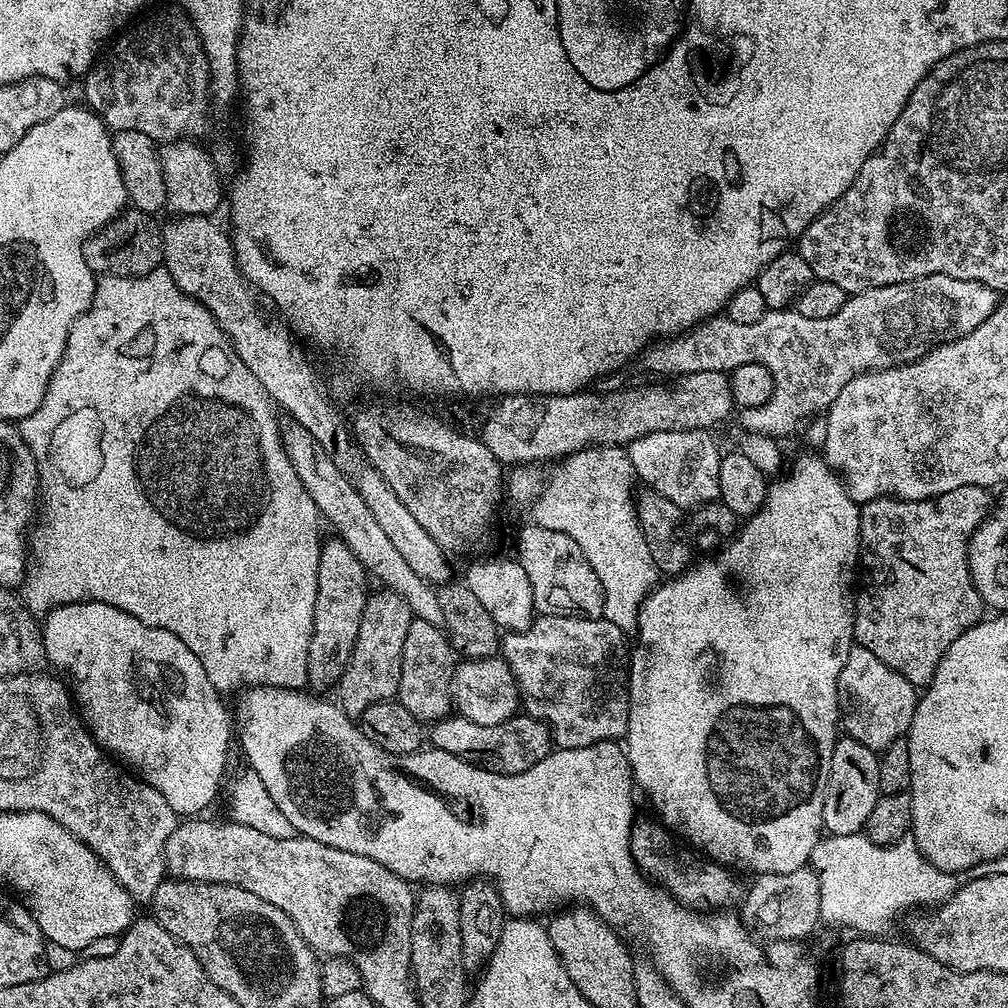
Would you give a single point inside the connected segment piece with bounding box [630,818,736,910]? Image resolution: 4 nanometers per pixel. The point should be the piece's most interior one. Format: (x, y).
(698, 883)

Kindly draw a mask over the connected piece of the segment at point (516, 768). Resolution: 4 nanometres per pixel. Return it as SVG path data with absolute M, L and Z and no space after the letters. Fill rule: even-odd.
M449 714L443 720L435 721L427 729L426 736L431 747L446 750L446 754L454 754L488 772L507 776L530 770L530 766L542 762L542 758L546 758L554 748L548 727L527 714L511 716L506 722L494 726L478 726L478 722L470 722L465 716Z

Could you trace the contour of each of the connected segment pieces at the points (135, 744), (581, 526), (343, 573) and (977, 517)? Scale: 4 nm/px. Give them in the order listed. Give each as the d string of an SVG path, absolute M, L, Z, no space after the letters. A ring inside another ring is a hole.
M87 600L81 604L62 604L59 608L53 609L43 617L42 635L47 663L49 665L52 663L57 668L57 670L55 669L57 673L65 672L72 679L70 688L74 693L75 703L79 705L79 715L88 731L91 732L93 740L100 745L101 749L105 753L113 752L113 754L108 753L113 757L133 756L134 759L140 760L142 767L152 768L153 774L156 775L157 781L155 780L155 783L157 785L172 784L171 799L173 801L184 800L185 813L183 812L183 815L185 817L195 817L197 814L203 813L200 812L203 808L210 807L212 799L216 796L216 791L220 788L220 779L224 776L224 767L228 764L228 743L231 740L233 743L234 728L230 723L229 709L227 712L224 709L223 702L220 701L223 700L221 693L217 692L216 687L210 682L206 670L202 670L202 662L198 662L198 658L190 650L190 646L186 646L186 642L182 642L174 634L170 634L170 630L146 626L146 622L138 622L138 618L134 618L106 602L98 602L97 600Z
M597 446L587 449L585 452L576 452L561 464L564 465L553 476L551 473L550 482L545 483L540 497L537 498L535 504L531 505L531 519L538 526L546 526L546 530L558 530L562 534L572 536L574 542L578 542L578 546L582 546L582 554L586 554L586 562L590 562L590 566L594 566L594 574L598 574L598 582L602 582L603 619L614 622L614 626L618 626L626 634L635 633L640 607L649 592L656 587L658 573L654 566L654 558L650 558L650 546L646 546L646 538L642 538L642 530L636 517L636 502L634 487L632 488L633 481L630 479L628 453L616 446ZM590 506L594 510L592 528L590 528L590 514L592 514Z
M339 538L325 539L320 546L318 562L318 598L314 602L314 626L308 647L308 684L328 688L339 681L362 622L362 610L370 595L370 577L358 558Z
M958 486L958 490L950 490L941 496L932 497L931 500L897 500L895 496L883 496L860 505L860 559L858 564L862 569L862 576L864 572L864 585L861 588L859 585L854 596L856 614L854 640L859 647L870 650L870 654L874 654L877 658L882 658L882 662L886 662L890 670L898 670L898 674L902 674L906 682L917 686L928 685L934 678L934 670L938 670L938 662L942 654L946 654L946 650L950 650L952 643L962 634L966 634L966 630L970 630L975 624L985 619L986 605L974 586L968 565L968 541L972 539L974 530L984 521L984 517L990 511L990 496L989 500L988 496L989 493L978 486Z

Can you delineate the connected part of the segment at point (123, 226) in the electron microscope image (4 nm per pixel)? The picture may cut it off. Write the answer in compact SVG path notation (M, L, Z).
M134 207L120 213L115 220L106 228L100 229L95 236L92 236L84 243L84 264L94 274L100 276L130 276L144 277L158 267L163 265L164 239L161 225L156 224L149 213L139 212Z

